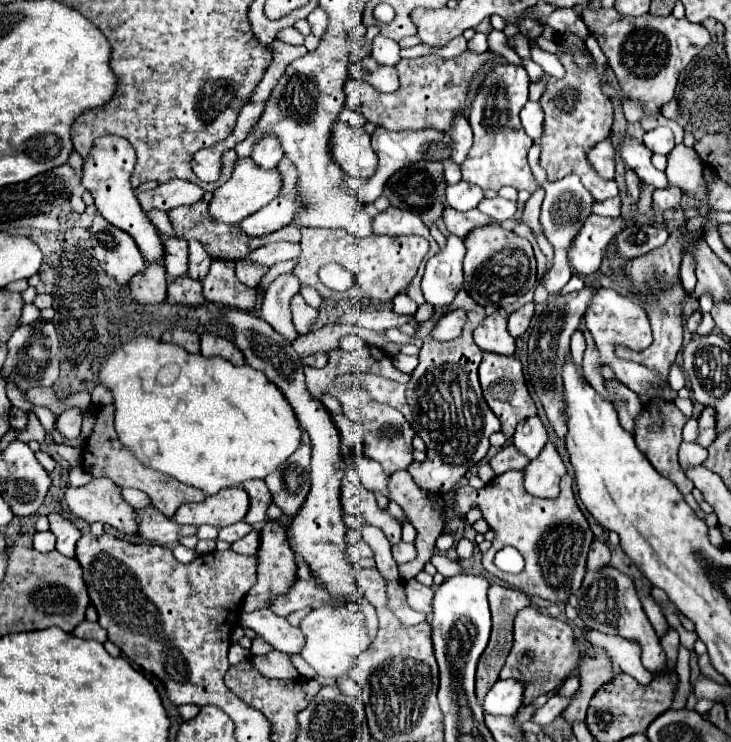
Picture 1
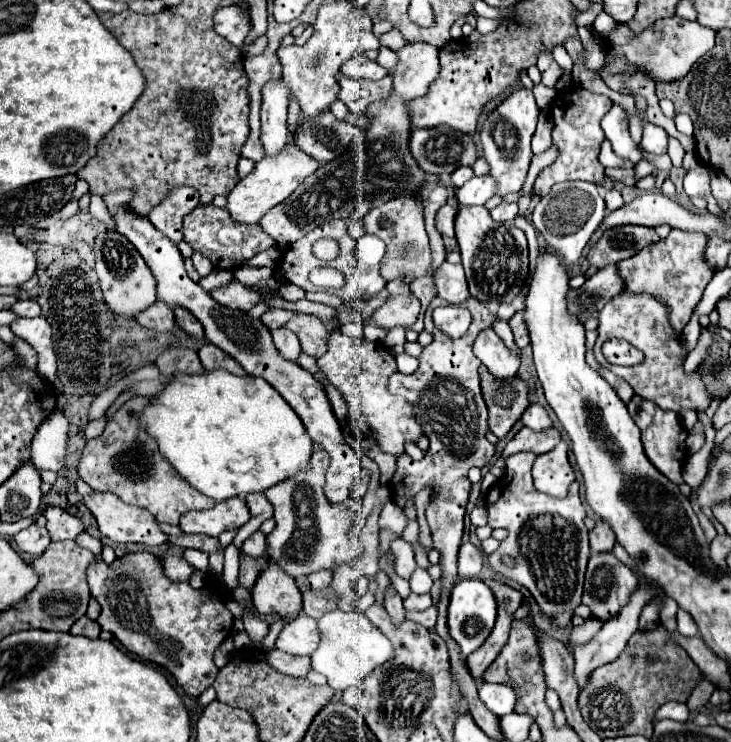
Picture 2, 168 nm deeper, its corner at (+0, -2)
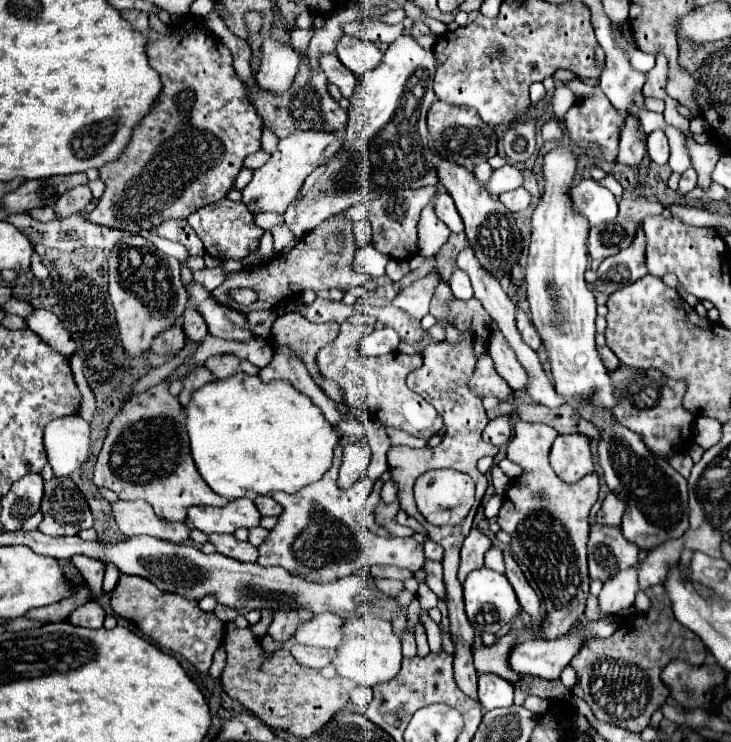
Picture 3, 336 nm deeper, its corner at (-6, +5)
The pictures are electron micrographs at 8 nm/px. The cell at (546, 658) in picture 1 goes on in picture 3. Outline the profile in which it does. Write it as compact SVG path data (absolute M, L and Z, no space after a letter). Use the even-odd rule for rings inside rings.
M511 629L507 635L503 635L497 641L497 645L493 645L493 647L485 647L481 641L475 641L473 661L475 661L477 673L495 673L495 675L511 681L513 685L517 685L523 679L523 675L513 671L509 665L509 653L513 651L515 645L517 645L515 629Z

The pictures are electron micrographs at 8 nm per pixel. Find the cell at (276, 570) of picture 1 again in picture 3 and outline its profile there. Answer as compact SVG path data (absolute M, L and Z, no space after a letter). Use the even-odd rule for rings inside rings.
M307 607L287 609L287 611L273 611L273 621L269 625L269 635L281 643L289 641L301 621L307 621L307 617L313 615Z

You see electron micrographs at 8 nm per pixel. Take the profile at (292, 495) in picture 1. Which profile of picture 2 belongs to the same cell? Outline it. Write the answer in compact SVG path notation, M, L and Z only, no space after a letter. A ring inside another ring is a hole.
M317 446L311 456L311 470L299 472L265 490L267 500L275 506L273 518L277 522L273 532L267 536L265 552L271 562L279 564L295 580L325 568L335 570L339 564L351 564L351 560L359 560L359 554L363 554L363 550L353 548L349 542L349 534L357 526L361 502L357 502L353 496L339 504L331 504L327 500L323 484L329 462L329 454Z

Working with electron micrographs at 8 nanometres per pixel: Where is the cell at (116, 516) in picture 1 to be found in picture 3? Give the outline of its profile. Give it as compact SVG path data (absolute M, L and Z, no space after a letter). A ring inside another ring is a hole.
M115 501L111 503L111 511L119 531L125 537L151 535L171 543L183 543L189 539L189 529L185 523L163 521L145 501Z

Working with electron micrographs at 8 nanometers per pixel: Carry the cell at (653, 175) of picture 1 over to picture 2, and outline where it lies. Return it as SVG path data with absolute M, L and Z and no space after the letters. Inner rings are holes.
M613 104L611 110L603 116L601 128L617 154L629 158L635 164L641 160L641 150L635 146L635 142L629 136L629 116L623 110L623 106Z

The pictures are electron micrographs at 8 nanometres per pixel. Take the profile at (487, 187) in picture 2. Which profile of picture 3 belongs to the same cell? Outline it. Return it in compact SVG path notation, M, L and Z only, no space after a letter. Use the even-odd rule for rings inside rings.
M505 163L503 167L493 171L491 179L487 183L483 183L483 189L491 195L501 195L505 191L521 187L521 183L523 183L523 171L511 163Z

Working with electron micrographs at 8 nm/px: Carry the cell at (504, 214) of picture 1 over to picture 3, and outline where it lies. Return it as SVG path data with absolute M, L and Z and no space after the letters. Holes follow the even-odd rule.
M519 187L519 189L513 189L513 191L507 191L507 193L499 195L499 201L501 201L509 211L515 213L515 211L523 211L523 209L529 207L531 195L529 195L523 187Z

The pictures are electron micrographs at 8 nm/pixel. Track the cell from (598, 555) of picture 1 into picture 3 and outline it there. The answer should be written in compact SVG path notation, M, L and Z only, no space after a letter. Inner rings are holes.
M609 493L605 497L605 501L601 503L601 511L595 517L597 525L605 525L605 527L621 527L621 517L623 517L625 505L621 499L617 499L617 495Z

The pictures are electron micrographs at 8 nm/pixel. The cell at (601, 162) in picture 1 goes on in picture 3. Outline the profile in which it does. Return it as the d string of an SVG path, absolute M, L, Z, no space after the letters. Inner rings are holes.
M627 117L619 137L617 161L623 165L637 165L645 157L645 145L639 135L639 119Z

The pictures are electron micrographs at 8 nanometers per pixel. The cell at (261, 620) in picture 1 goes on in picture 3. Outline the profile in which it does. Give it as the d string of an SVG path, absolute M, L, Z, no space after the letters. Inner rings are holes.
M319 613L297 627L293 641L301 645L333 649L341 643L341 625L343 625L341 617L333 613Z

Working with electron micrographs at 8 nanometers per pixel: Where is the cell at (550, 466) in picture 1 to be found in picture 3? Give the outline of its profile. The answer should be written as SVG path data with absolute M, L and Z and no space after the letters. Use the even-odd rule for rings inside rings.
M557 435L549 453L549 465L553 467L557 477L565 483L575 483L587 473L591 473L593 457L589 437Z

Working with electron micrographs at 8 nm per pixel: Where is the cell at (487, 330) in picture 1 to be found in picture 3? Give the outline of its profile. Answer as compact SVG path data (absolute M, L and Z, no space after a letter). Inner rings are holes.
M499 329L491 331L487 353L491 355L497 373L507 381L507 385L517 391L525 387L525 369L521 369L515 353L509 349L509 343L505 341L503 333Z

